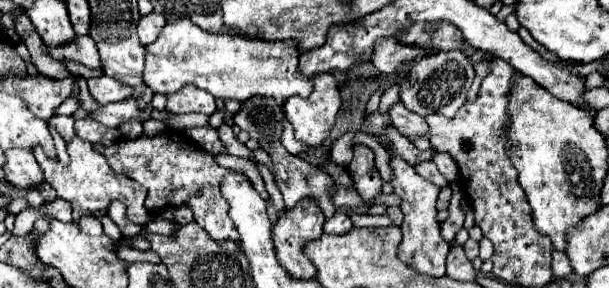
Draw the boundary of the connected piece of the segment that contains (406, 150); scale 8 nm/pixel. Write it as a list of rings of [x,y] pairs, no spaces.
[[[392,127],[382,139],[378,139],[378,141],[380,141],[380,143],[386,143],[388,139],[394,143],[396,153],[398,153],[402,159],[410,161],[412,165],[418,165],[420,161],[430,161],[430,159],[434,157],[434,151],[432,151],[432,149],[428,149],[428,151],[420,151],[420,149],[414,147],[404,135],[400,135],[394,127]]]

